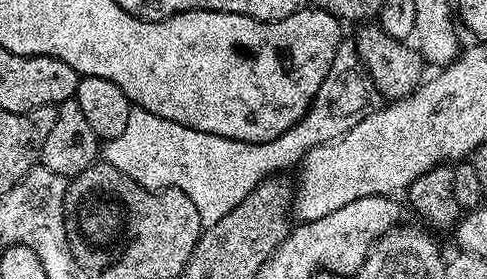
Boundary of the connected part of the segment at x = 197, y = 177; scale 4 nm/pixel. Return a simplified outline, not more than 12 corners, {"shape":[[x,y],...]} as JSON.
{"shape":[[343,41],[307,114],[273,141],[217,137],[132,106],[102,144],[204,225],[349,133],[380,99]]}

